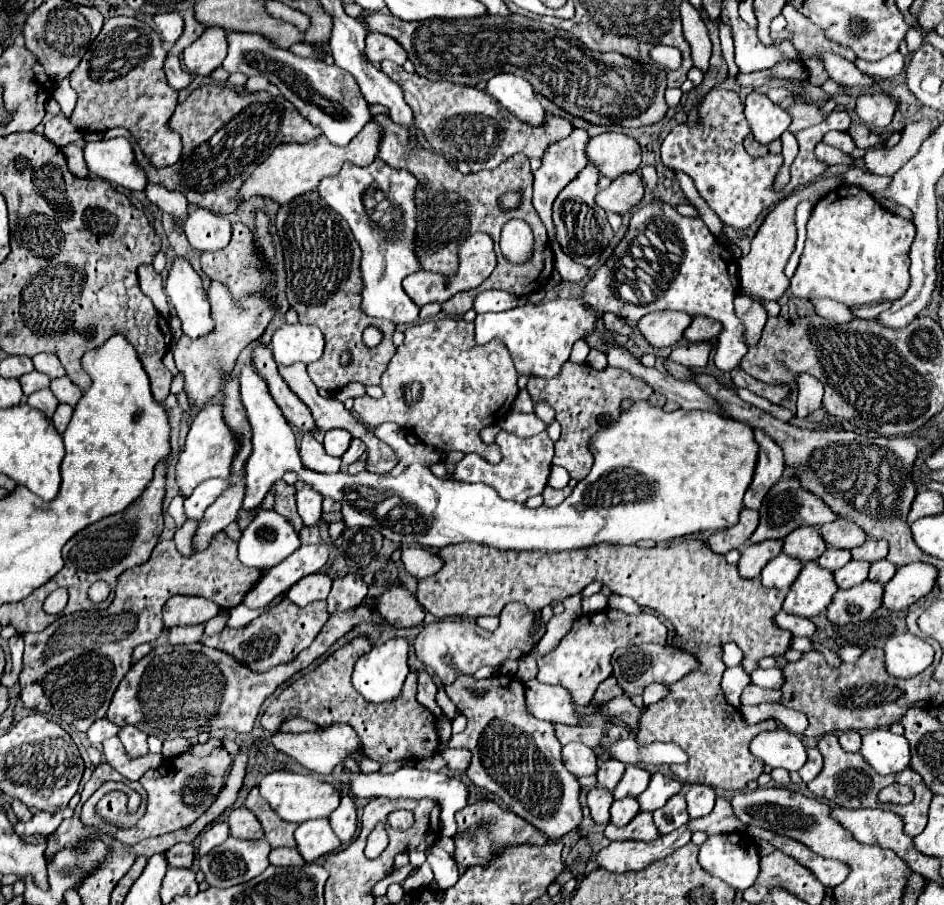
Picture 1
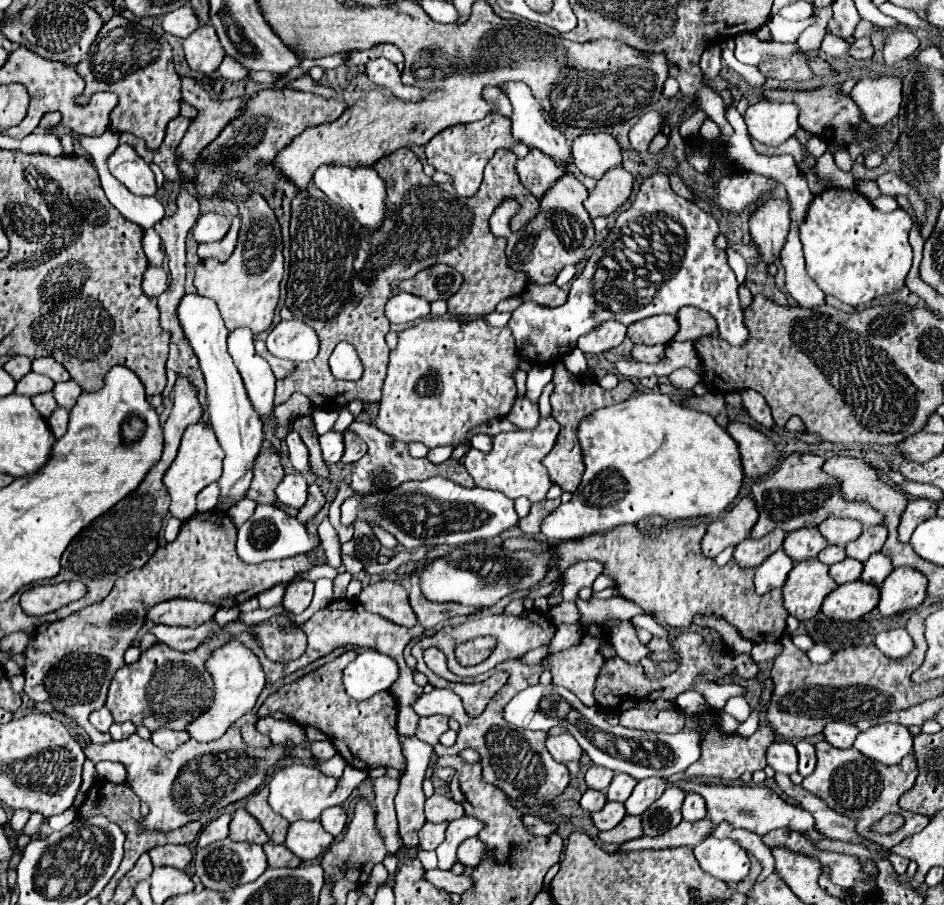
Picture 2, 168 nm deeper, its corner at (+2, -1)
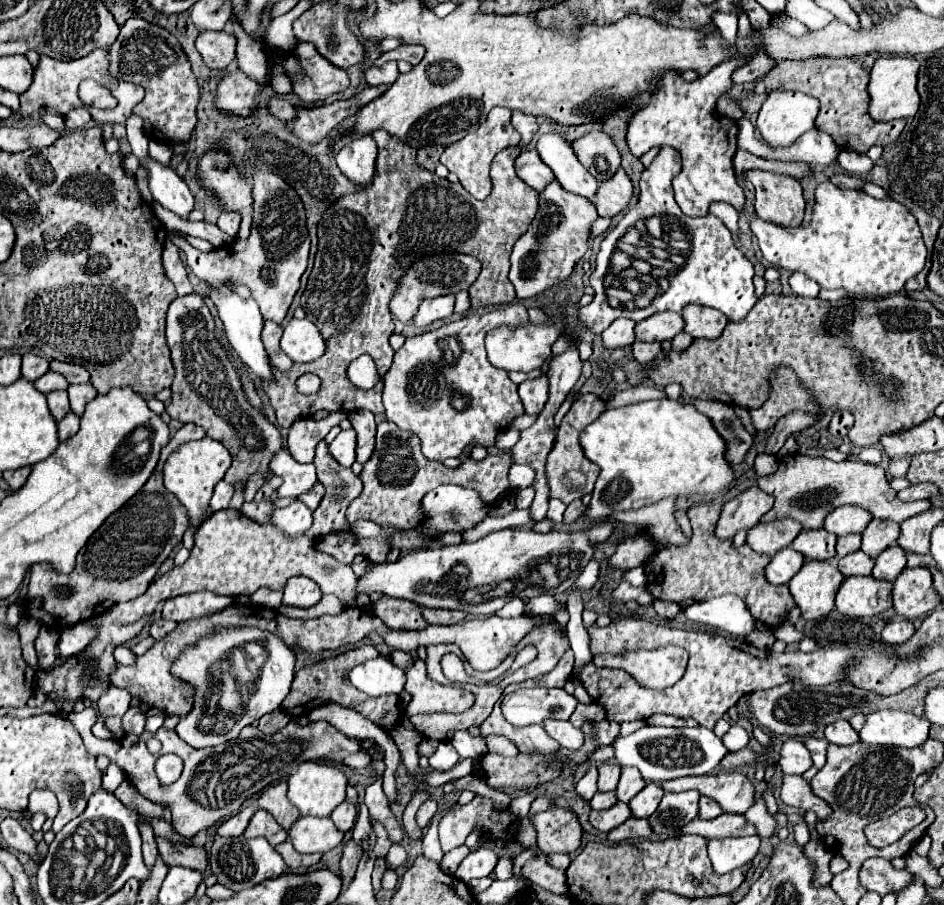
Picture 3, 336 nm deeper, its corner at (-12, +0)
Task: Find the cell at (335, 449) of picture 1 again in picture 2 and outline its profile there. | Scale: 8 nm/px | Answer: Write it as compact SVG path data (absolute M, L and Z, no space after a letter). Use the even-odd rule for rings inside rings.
M329 431L319 437L319 445L321 445L325 463L339 463L341 455L343 455L343 433Z

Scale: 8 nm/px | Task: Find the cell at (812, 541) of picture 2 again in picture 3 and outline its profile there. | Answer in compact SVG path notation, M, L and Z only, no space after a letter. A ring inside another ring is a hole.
M801 530L799 536L791 542L791 548L801 552L805 560L829 560L835 556L837 536L821 530Z

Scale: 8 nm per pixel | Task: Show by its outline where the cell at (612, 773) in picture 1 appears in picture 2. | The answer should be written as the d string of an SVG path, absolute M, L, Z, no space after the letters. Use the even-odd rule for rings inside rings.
M593 765L593 767L585 773L585 783L587 783L587 787L591 787L591 789L605 791L605 789L609 787L609 783L613 781L613 775L615 775L615 773L613 773L611 769Z

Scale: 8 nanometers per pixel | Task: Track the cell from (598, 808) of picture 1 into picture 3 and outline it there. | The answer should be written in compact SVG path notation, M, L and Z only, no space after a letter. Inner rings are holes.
M597 792L593 798L591 798L591 808L593 810L607 810L607 808L611 808L613 804L617 802L617 796L615 796L615 792L607 792L607 794L601 794L601 792Z

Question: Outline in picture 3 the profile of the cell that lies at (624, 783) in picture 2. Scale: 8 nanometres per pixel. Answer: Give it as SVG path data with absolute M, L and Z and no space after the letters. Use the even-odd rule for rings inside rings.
M623 768L623 774L621 774L615 794L621 802L629 802L643 786L645 786L645 780L641 778L637 768Z

